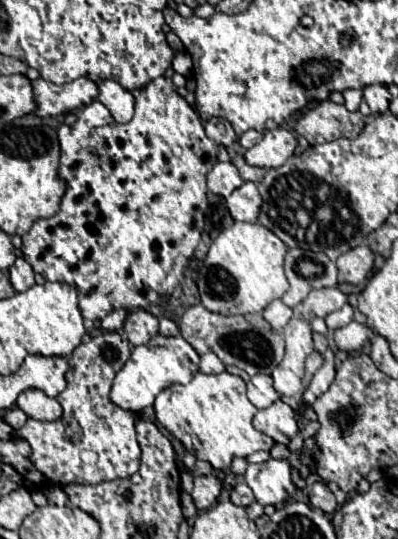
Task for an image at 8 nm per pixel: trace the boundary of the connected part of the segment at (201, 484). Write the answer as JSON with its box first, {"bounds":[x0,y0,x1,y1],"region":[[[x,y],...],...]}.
{"bounds":[191,474,222,510],"region":[[[209,474],[209,476],[197,476],[193,492],[191,492],[197,510],[211,508],[217,502],[221,490],[222,483],[213,474]]]}

